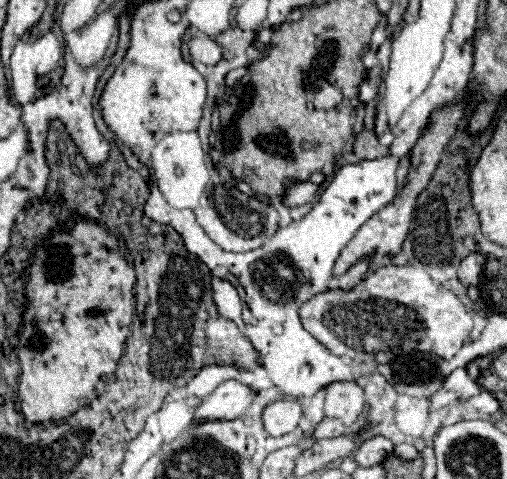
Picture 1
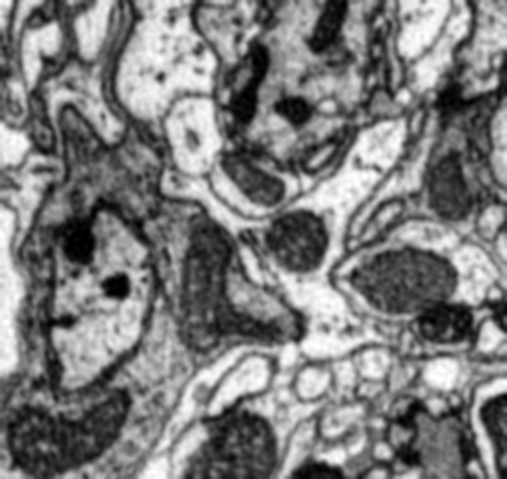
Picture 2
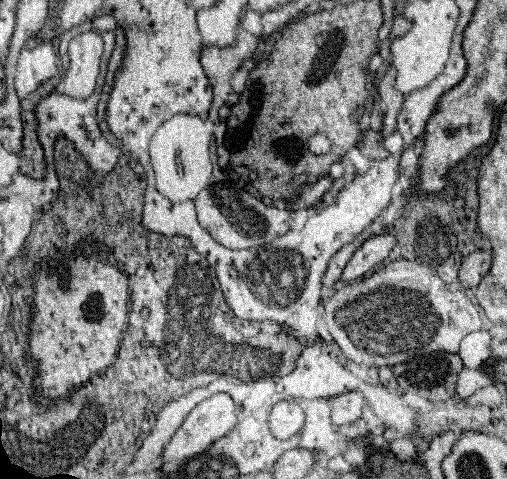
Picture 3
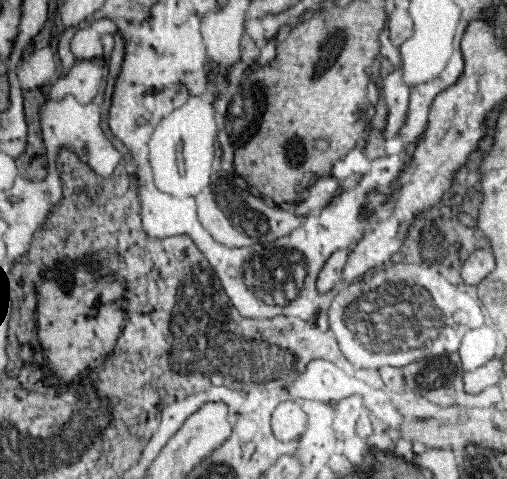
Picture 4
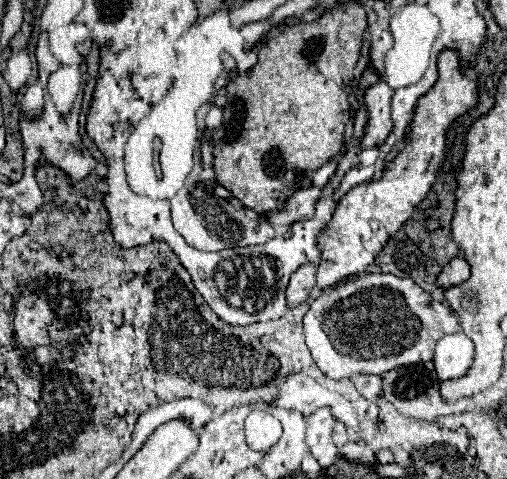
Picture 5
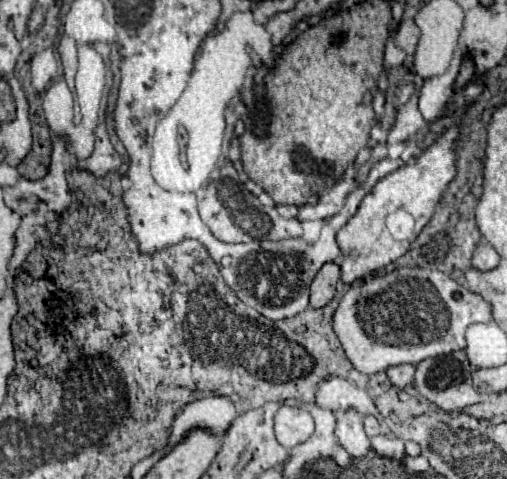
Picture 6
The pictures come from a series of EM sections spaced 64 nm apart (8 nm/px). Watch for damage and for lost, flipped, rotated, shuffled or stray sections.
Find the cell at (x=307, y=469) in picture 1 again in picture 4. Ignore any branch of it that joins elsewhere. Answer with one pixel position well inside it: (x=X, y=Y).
(x=283, y=475)

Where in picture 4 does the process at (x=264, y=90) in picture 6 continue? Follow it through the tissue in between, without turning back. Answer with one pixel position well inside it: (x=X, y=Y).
(x=318, y=88)

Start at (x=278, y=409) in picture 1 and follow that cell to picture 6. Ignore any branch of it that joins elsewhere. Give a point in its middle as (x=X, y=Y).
(x=294, y=426)

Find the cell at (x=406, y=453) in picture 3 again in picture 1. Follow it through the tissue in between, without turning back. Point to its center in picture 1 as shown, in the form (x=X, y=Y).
(x=406, y=452)

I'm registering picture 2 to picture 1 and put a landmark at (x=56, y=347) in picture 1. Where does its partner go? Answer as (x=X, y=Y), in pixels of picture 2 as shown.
(x=81, y=325)

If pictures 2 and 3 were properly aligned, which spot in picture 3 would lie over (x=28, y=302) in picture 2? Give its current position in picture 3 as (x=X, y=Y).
(x=5, y=320)

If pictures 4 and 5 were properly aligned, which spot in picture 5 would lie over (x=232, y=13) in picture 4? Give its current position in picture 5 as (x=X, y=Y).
(x=209, y=19)

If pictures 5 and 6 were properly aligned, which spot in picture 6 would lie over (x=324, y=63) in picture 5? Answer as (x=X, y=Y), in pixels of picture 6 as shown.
(x=347, y=56)

